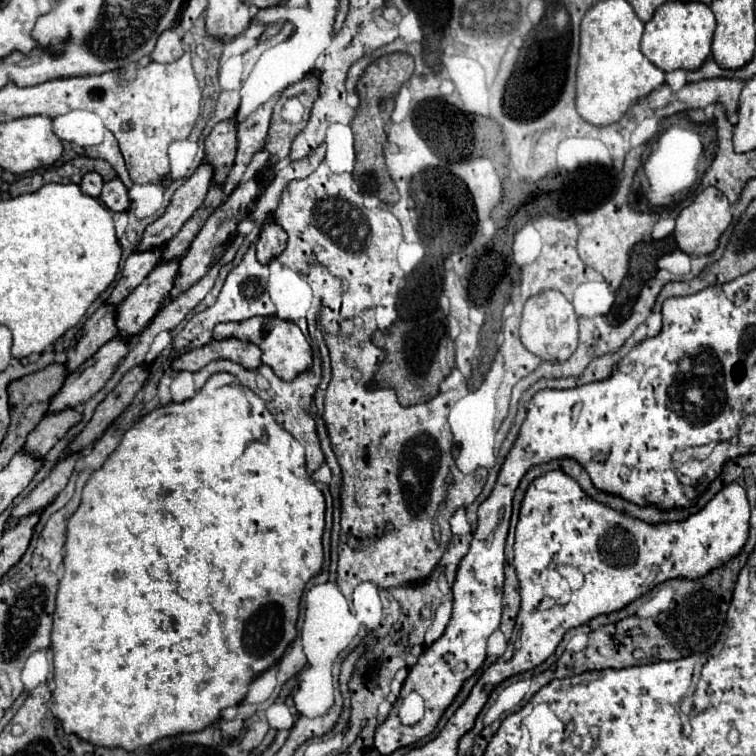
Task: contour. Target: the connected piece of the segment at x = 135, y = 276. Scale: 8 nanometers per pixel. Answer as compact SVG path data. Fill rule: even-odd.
M151 249L145 253L133 253L125 261L121 279L117 281L115 289L111 291L107 303L109 305L119 305L147 275L153 267L157 267L161 261L161 249Z

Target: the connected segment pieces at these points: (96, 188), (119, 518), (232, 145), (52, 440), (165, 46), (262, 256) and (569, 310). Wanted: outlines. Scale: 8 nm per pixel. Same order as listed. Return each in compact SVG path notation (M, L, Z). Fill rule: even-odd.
M87 173L81 181L81 191L85 195L91 195L91 197L99 197L101 195L101 187L103 187L103 179L99 173Z
M213 373L207 383L195 393L195 397L183 401L183 403L167 403L163 407L157 407L155 411L143 415L131 429L125 431L121 443L117 445L117 449L107 457L107 461L103 463L101 469L93 471L89 481L83 487L83 497L81 497L81 505L79 509L69 517L67 521L67 535L65 535L65 573L63 579L59 583L59 591L57 591L57 609L55 609L55 617L53 617L53 631L51 631L51 649L53 649L53 657L55 657L55 691L51 695L51 699L47 701L49 709L57 715L57 719L61 719L65 733L75 733L81 739L93 743L93 745L101 745L101 747L123 747L127 751L137 749L139 745L151 745L157 739L163 737L171 737L177 733L191 733L191 731L201 731L207 725L211 725L217 717L219 711L229 707L229 705L237 705L249 691L249 685L253 681L253 677L261 671L265 671L267 667L271 667L271 663L275 663L291 645L291 641L297 635L297 617L299 617L299 601L303 595L303 589L307 585L307 581L321 571L323 565L323 545L321 545L321 535L323 535L323 527L325 527L325 499L323 493L315 487L315 483L311 481L309 473L305 471L305 451L303 447L283 429L275 423L273 415L267 411L263 399L259 399L249 387L241 385L239 379L231 373Z
M233 119L217 123L205 137L205 161L213 167L213 183L223 185L237 151L237 125Z
M65 409L61 413L47 415L35 427L35 431L31 431L31 435L27 437L23 451L35 459L43 459L47 455L47 451L69 431L69 427L73 427L79 421L81 421L81 415L73 409ZM61 429L63 429L63 433L61 433Z
M167 29L167 31L163 31L159 35L157 45L155 45L153 53L151 53L151 59L157 61L157 63L173 63L181 55L183 55L181 37L173 29Z
M273 217L267 219L267 223L263 223L261 227L257 241L257 259L261 263L267 263L271 257L277 257L281 251L285 251L285 243L287 233L283 231L283 227L279 227Z
M547 289L527 299L521 317L521 343L545 361L567 361L577 349L577 315L567 297L559 291Z

